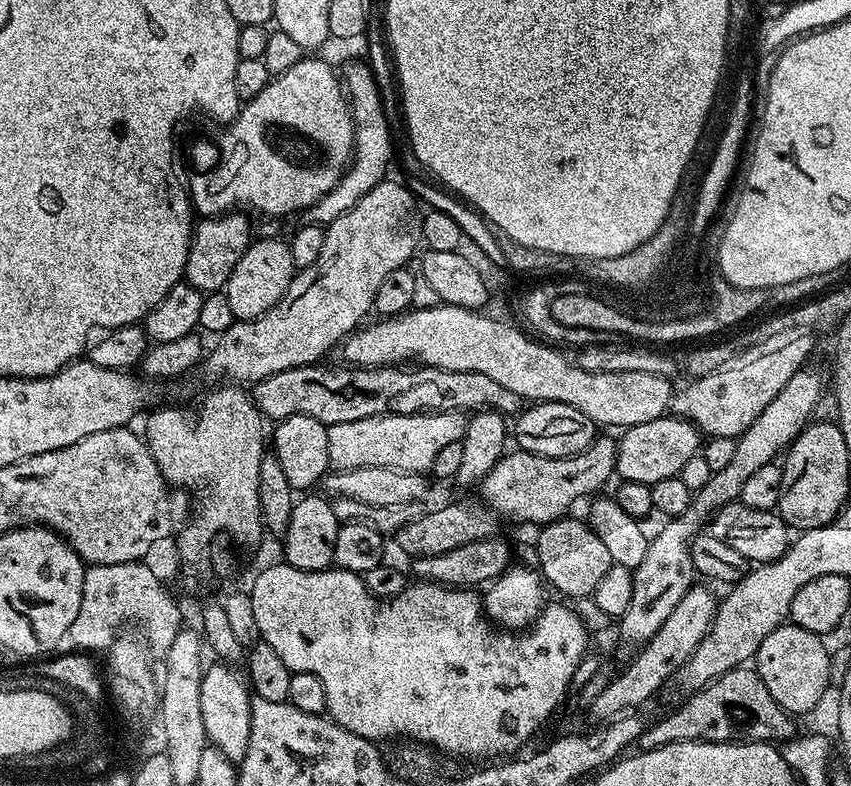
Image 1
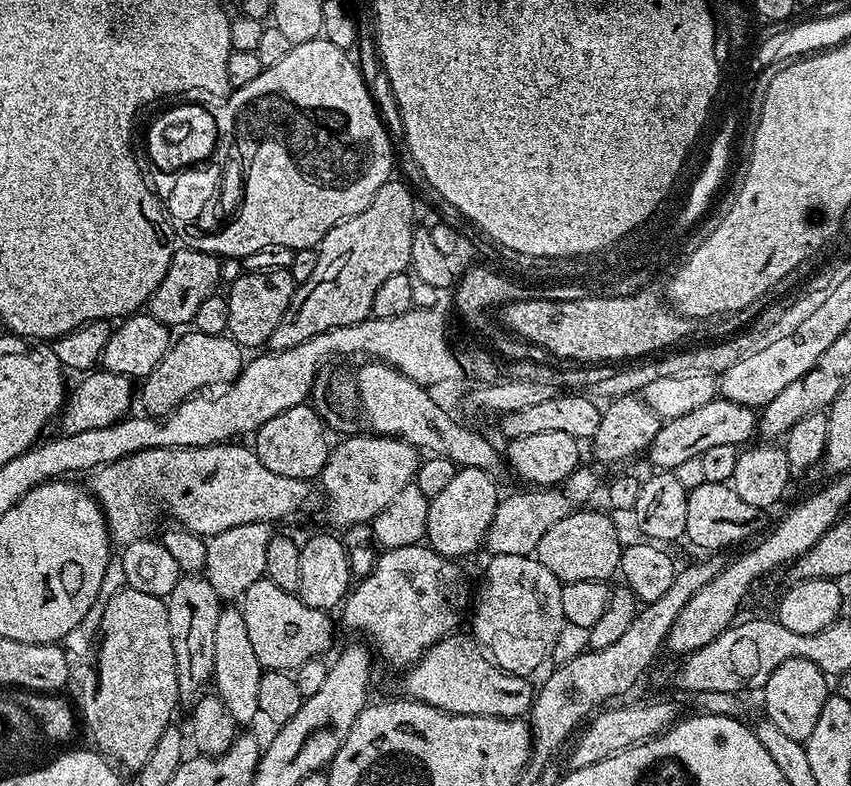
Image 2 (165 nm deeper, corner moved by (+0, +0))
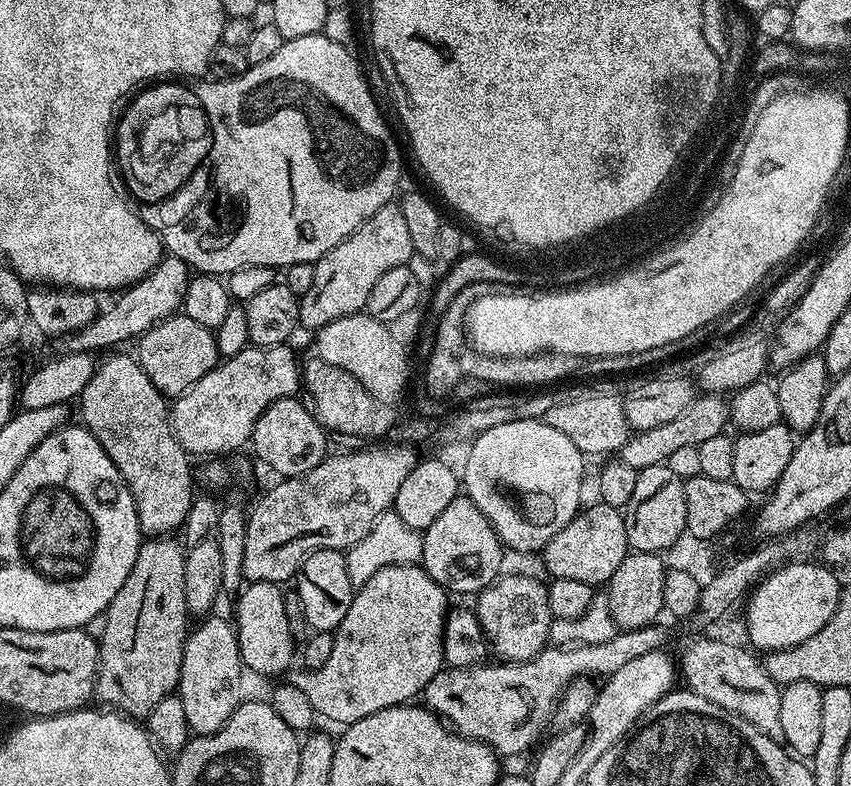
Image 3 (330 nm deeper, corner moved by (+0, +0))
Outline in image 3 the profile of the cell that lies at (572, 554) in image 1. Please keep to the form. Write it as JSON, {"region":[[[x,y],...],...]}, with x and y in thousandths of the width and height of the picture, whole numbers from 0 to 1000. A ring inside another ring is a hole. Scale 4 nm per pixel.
{"region":[[[697,639],[690,646],[691,642],[678,651],[673,662],[656,674],[656,679],[651,679],[651,684],[646,684],[646,690],[637,698],[639,723],[649,738],[670,735],[673,740],[710,746],[740,702],[732,650],[704,639]]]}

